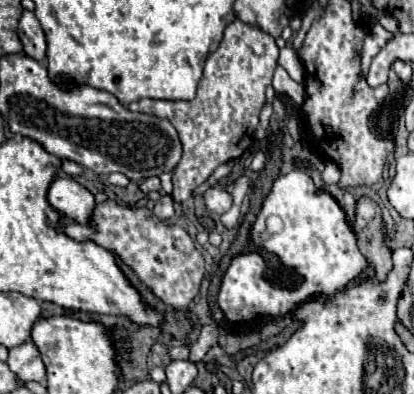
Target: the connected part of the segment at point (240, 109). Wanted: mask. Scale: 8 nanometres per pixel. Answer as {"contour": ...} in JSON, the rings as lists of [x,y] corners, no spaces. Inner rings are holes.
{"contour":[[[235,18],[233,22],[227,24],[225,36],[223,36],[219,48],[207,58],[203,78],[197,86],[197,96],[191,102],[185,102],[185,100],[171,102],[171,100],[149,100],[147,98],[147,100],[137,100],[137,102],[129,104],[131,112],[145,112],[145,114],[169,120],[179,134],[179,140],[183,146],[183,156],[173,174],[171,196],[175,202],[185,202],[195,188],[199,188],[201,184],[207,182],[207,178],[213,174],[213,170],[217,166],[243,156],[243,152],[247,152],[253,146],[255,130],[259,126],[259,112],[267,102],[265,88],[269,86],[269,82],[273,78],[277,58],[279,58],[279,48],[275,44],[275,38],[271,38],[265,32],[259,32],[259,28],[251,28],[251,26],[243,24],[239,18]]]}

